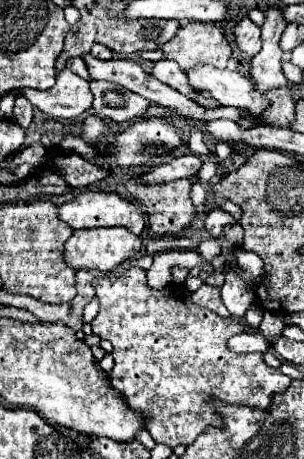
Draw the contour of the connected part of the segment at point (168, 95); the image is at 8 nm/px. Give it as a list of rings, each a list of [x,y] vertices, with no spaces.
[[[84,54],[82,58],[86,60],[86,66],[88,66],[88,70],[90,70],[92,80],[110,80],[110,82],[118,82],[118,84],[120,84],[120,86],[124,86],[126,90],[132,90],[132,92],[136,92],[136,94],[144,96],[144,98],[146,98],[146,100],[150,100],[150,102],[158,102],[158,104],[162,104],[162,106],[166,106],[166,108],[170,108],[170,110],[180,112],[180,114],[182,114],[182,116],[186,116],[188,120],[198,122],[198,120],[218,120],[218,118],[230,118],[230,120],[234,120],[234,122],[236,122],[240,116],[250,118],[250,114],[246,114],[244,110],[234,110],[232,106],[220,106],[220,108],[212,108],[212,110],[208,110],[208,108],[200,106],[198,102],[192,102],[192,100],[188,100],[186,96],[182,96],[182,94],[174,92],[170,86],[166,86],[166,84],[158,82],[154,76],[146,74],[146,72],[144,72],[144,70],[142,70],[142,68],[134,62],[134,60],[108,60],[108,62],[104,62],[104,60],[94,58],[92,54]]]

